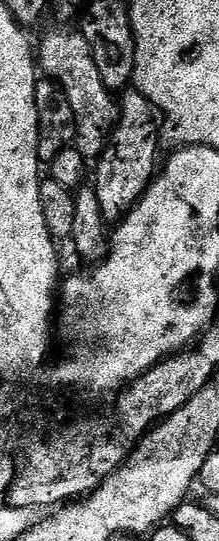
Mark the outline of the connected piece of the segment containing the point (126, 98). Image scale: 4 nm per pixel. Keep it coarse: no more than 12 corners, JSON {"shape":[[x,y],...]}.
{"shape":[[142,92],[120,97],[96,161],[107,218],[124,218],[159,171],[165,117]]}

